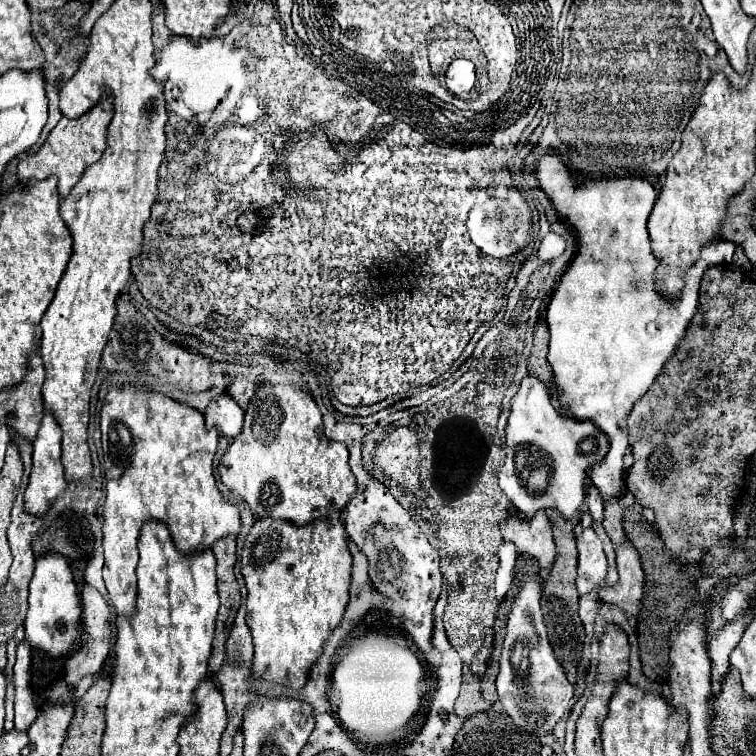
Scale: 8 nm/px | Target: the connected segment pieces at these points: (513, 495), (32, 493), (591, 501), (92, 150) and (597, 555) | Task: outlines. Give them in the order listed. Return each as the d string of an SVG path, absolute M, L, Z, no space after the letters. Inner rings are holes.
M525 375L515 397L511 399L511 415L509 415L509 421L505 427L505 439L507 439L505 441L507 457L505 457L505 465L499 471L499 487L511 499L511 503L517 507L517 511L521 511L529 519L539 509L553 507L553 509L559 509L567 519L573 519L577 515L583 499L585 499L587 469L591 469L595 465L595 461L601 461L609 449L607 437L593 423L575 421L571 417L559 415L557 409L551 405L551 395L549 395L547 385L541 379L537 379L535 375ZM591 435L597 443L597 453L595 455L583 455L579 449L579 443ZM523 449L541 449L551 457L553 469L551 469L549 485L541 493L529 491L519 477L519 471L515 467L517 465L515 457Z
M45 413L43 415L43 423L39 427L39 433L33 441L33 467L31 467L31 475L29 475L29 485L25 489L25 509L31 511L33 515L43 515L49 505L55 501L55 497L67 487L65 475L63 475L63 465L61 465L61 427L55 421L53 413Z
M595 485L587 487L587 507L589 513L593 515L593 521L603 521L603 497Z
M103 95L87 113L83 113L77 119L67 119L61 117L61 121L55 125L55 129L49 133L45 145L41 145L41 149L37 153L27 155L25 159L19 161L19 179L21 181L29 181L29 179L45 179L47 175L55 175L59 179L59 191L61 197L67 197L69 191L73 189L73 185L79 181L79 177L83 175L85 167L95 163L103 149L105 149L105 129L111 121L111 97Z
M591 527L583 529L583 533L577 535L577 551L579 551L579 565L575 585L579 595L585 595L593 587L603 583L607 573L607 559L603 553L603 545Z

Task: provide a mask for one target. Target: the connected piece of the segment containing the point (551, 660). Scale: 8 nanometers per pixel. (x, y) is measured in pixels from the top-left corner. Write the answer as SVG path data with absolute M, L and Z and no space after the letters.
M523 577L519 581L519 593L507 617L507 635L503 641L503 653L497 675L497 693L505 713L513 719L517 727L531 733L535 731L537 737L549 733L557 725L573 697L573 685L567 681L567 675L561 663L557 661L547 635L539 603L541 585L541 577Z

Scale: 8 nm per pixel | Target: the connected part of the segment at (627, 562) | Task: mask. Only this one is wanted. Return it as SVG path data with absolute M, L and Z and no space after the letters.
M623 541L615 549L615 553L617 553L619 581L613 587L599 589L601 601L621 607L627 615L637 615L643 597L643 569L639 553L631 541Z

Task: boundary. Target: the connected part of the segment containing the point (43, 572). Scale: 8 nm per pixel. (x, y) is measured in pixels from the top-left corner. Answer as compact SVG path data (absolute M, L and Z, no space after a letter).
M59 553L35 557L35 575L29 583L29 611L25 619L25 639L31 647L43 649L49 655L65 655L81 637L81 601L73 581L69 563Z

